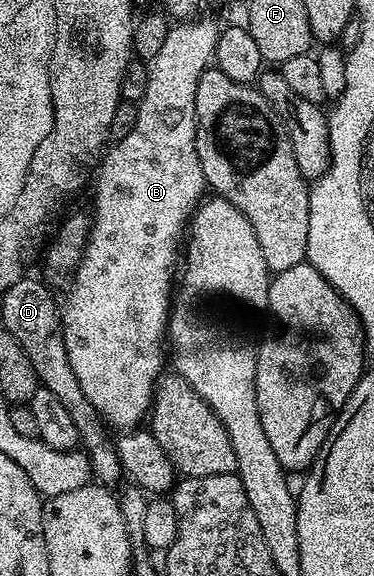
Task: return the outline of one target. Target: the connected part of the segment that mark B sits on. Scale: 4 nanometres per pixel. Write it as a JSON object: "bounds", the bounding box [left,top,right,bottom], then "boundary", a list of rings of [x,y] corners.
{"bounds":[61,17,220,429],"boundary":[[[203,17],[176,22],[170,28],[168,36],[165,37],[165,42],[162,44],[162,48],[158,50],[155,59],[150,61],[151,84],[148,85],[147,92],[144,93],[143,100],[139,103],[139,112],[133,115],[133,121],[139,125],[139,131],[135,131],[135,135],[139,135],[139,163],[135,163],[135,155],[131,155],[131,159],[123,159],[123,195],[99,195],[99,216],[93,219],[91,234],[87,237],[87,247],[83,251],[83,260],[79,262],[78,268],[70,280],[72,291],[68,293],[67,300],[61,303],[65,351],[68,354],[73,373],[76,374],[77,382],[81,385],[85,397],[89,399],[89,404],[95,407],[99,416],[102,416],[111,427],[113,425],[119,427],[118,429],[138,428],[142,424],[139,422],[142,419],[144,422],[148,418],[151,410],[151,400],[155,398],[155,389],[159,377],[165,371],[163,359],[165,363],[167,320],[171,314],[173,280],[176,278],[177,264],[181,259],[181,244],[188,234],[191,216],[195,214],[199,204],[205,198],[205,188],[207,187],[201,169],[201,161],[197,157],[197,141],[195,140],[197,81],[201,81],[204,71],[208,70],[209,64],[212,62],[220,32],[220,25],[218,26],[211,19],[203,19]]]}

